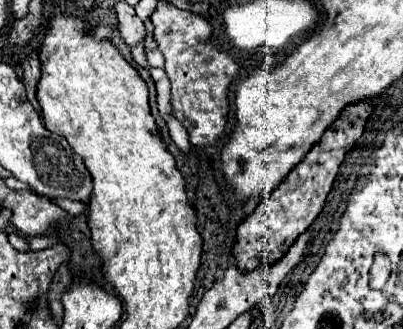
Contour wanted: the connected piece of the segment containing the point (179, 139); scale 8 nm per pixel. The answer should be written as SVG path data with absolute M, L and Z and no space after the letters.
M170 117L172 123L168 123L168 129L170 129L170 137L172 141L176 143L176 147L182 151L182 153L190 153L192 151L192 145L190 145L190 139L188 139L188 131L180 125L180 121L176 121L174 117Z

